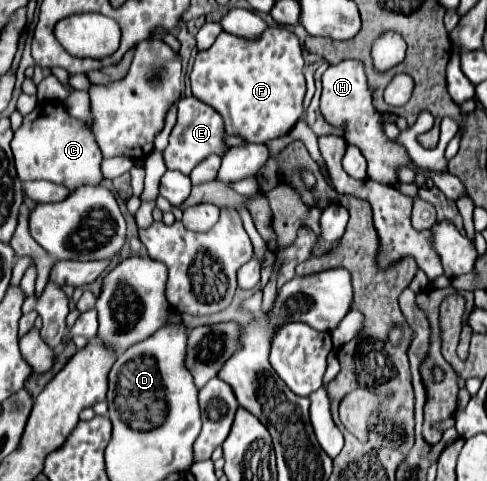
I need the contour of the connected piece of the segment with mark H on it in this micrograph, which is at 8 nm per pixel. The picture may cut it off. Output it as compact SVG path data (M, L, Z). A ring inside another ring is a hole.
M344 60L340 64L334 64L334 66L326 68L326 72L322 74L320 110L322 110L322 116L326 118L328 124L332 124L336 128L340 128L340 126L344 128L344 140L348 144L354 144L362 150L362 154L368 162L368 178L370 180L388 184L388 186L396 186L398 184L398 170L406 166L406 168L414 170L416 174L424 174L426 178L434 180L436 188L442 190L442 194L446 194L452 200L456 200L460 194L466 192L462 182L456 176L452 176L450 172L422 172L422 168L412 164L410 156L406 156L406 148L402 148L402 144L390 140L384 134L380 112L372 104L372 90L370 90L370 84L368 84L362 62ZM342 112L346 112L346 114L342 114Z

